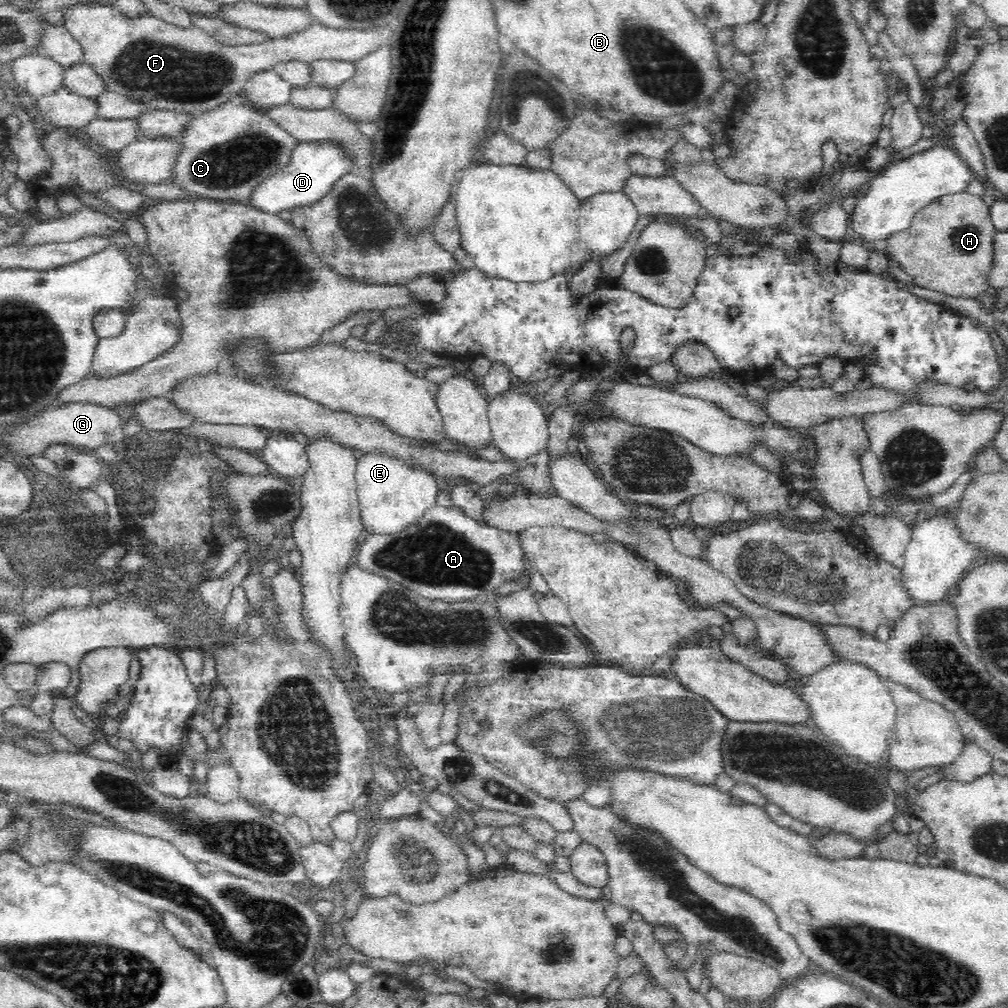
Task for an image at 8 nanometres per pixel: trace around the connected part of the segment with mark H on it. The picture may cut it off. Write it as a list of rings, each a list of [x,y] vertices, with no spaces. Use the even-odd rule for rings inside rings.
[[[966,191],[942,196],[934,200],[934,202],[926,206],[926,208],[922,208],[920,212],[916,213],[911,224],[906,230],[897,232],[896,234],[890,236],[888,240],[886,240],[886,253],[890,254],[891,258],[896,260],[902,270],[904,270],[904,272],[906,272],[910,277],[912,277],[912,279],[914,280],[914,284],[920,286],[921,288],[928,288],[928,290],[936,290],[938,292],[943,292],[944,294],[950,296],[955,296],[956,298],[976,298],[976,296],[980,296],[980,294],[984,294],[984,292],[988,292],[988,290],[993,292],[993,289],[989,288],[989,286],[987,285],[986,274],[991,268],[991,256],[993,255],[993,236],[997,233],[997,230],[991,223],[989,217],[989,210],[990,208],[986,206],[981,196],[971,195]]]

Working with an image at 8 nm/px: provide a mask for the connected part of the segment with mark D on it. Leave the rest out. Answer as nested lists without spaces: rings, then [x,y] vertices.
[[[299,140],[286,166],[278,168],[274,174],[261,180],[244,204],[270,214],[290,211],[296,206],[314,204],[332,188],[332,184],[338,177],[350,171],[352,171],[352,161],[336,145],[326,141],[306,143]]]

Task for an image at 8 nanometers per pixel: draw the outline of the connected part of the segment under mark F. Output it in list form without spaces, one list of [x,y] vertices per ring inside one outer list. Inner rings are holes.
[[[78,3],[66,8],[63,14],[64,25],[82,51],[81,62],[92,67],[106,91],[135,99],[146,110],[175,110],[192,114],[194,117],[214,110],[222,103],[238,100],[240,94],[244,92],[245,84],[254,73],[268,70],[278,61],[298,60],[311,63],[321,60],[341,60],[355,63],[382,47],[392,36],[388,25],[368,30],[346,30],[328,28],[313,21],[304,30],[274,37],[270,42],[225,45],[196,24],[182,27],[148,14],[130,18],[107,5]]]

